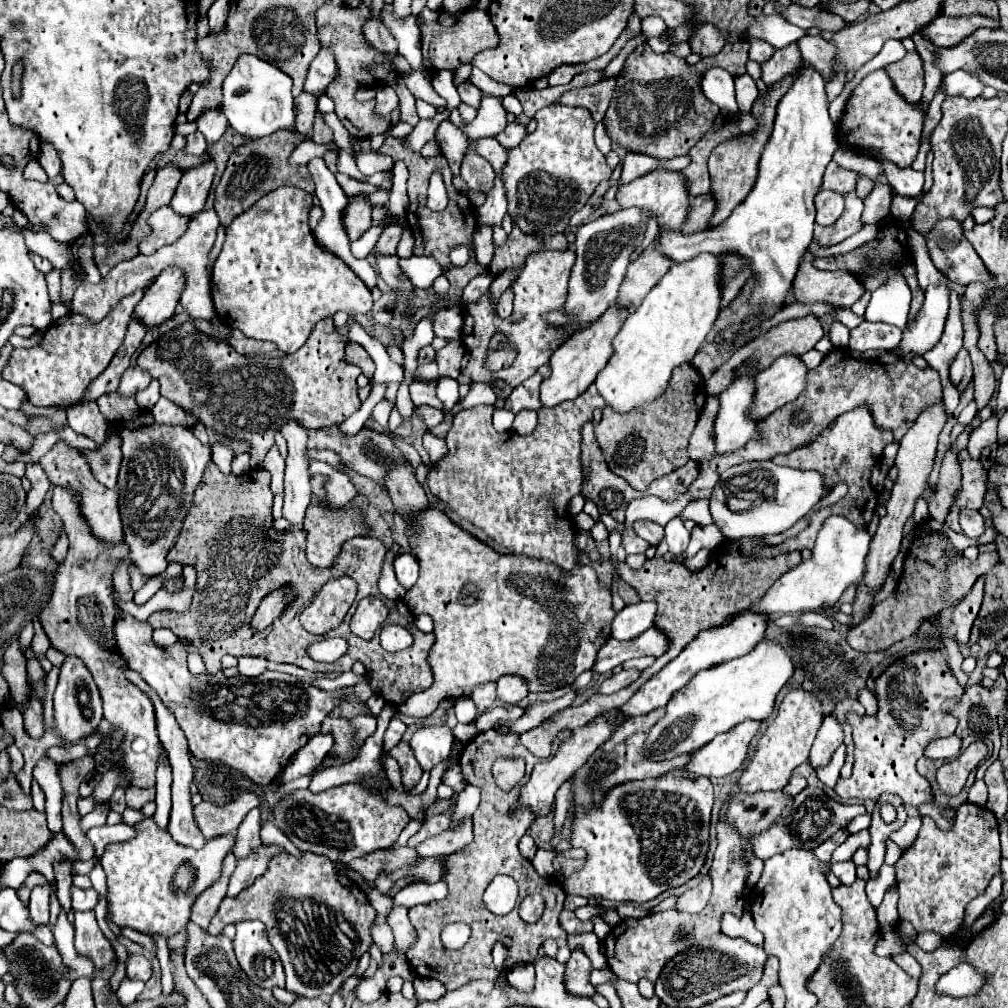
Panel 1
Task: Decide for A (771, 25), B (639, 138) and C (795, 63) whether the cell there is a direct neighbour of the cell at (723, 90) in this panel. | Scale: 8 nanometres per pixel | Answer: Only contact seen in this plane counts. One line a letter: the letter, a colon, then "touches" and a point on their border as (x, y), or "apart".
A: apart
B: touches (701, 87)
C: apart

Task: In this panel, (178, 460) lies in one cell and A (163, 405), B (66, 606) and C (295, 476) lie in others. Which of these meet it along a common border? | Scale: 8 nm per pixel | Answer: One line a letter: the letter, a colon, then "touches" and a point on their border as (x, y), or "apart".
A: touches (167, 424)
B: touches (111, 580)
C: apart

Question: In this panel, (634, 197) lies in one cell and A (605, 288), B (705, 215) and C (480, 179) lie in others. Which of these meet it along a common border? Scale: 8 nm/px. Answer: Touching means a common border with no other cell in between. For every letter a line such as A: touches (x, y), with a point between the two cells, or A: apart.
A: touches (637, 207)
B: touches (687, 215)
C: apart

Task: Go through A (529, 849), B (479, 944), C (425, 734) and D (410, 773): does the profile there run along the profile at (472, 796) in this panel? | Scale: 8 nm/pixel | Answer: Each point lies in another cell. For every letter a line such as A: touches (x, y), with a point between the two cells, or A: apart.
A: apart
B: touches (473, 785)
C: apart
D: apart

